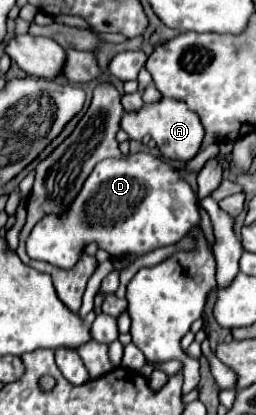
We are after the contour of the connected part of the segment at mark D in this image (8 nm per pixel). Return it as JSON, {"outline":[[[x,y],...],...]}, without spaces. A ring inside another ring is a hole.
{"outline":[[[140,151],[124,159],[98,163],[62,215],[44,215],[34,225],[26,241],[26,253],[30,259],[72,269],[90,243],[96,243],[112,259],[128,253],[140,257],[158,247],[176,245],[198,223],[196,193],[180,169]]]}

